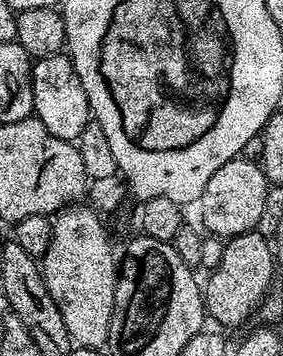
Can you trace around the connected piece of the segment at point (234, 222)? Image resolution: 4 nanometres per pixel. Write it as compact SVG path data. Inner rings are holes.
M242 155L233 158L217 171L213 171L213 179L205 183L205 191L199 196L197 208L199 217L203 220L202 228L210 236L224 239L258 230L263 221L263 212L267 209L267 192L267 176L258 160Z

